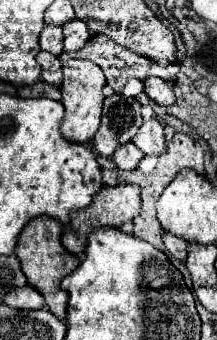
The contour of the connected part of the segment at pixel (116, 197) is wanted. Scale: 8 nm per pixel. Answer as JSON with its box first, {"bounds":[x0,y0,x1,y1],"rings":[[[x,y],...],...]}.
{"bounds":[63,184,141,256],"rings":[[[123,184],[123,186],[103,186],[101,192],[93,198],[91,206],[83,208],[83,210],[77,210],[71,214],[71,222],[63,228],[63,246],[75,254],[75,256],[81,256],[85,246],[87,246],[87,238],[93,230],[97,228],[121,228],[125,222],[133,220],[139,212],[141,212],[141,196],[139,196],[139,186],[133,186],[133,184]]]}

